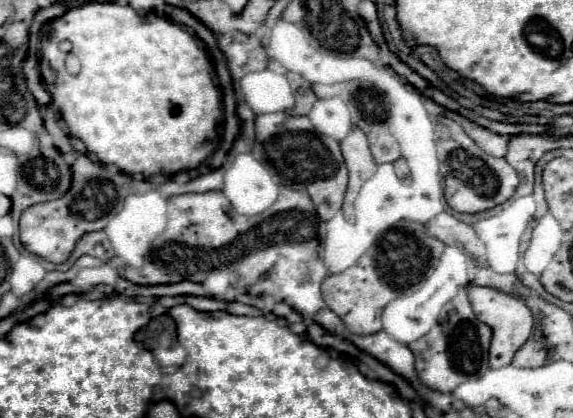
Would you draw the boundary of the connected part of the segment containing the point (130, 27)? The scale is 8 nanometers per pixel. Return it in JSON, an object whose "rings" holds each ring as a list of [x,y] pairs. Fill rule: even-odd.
{"rings":[[[88,1],[54,19],[50,31],[52,41],[46,43],[40,59],[42,77],[54,77],[46,79],[52,103],[66,121],[70,135],[78,137],[100,163],[116,165],[128,175],[170,175],[194,169],[212,155],[220,97],[210,75],[206,51],[182,25],[156,13],[142,17],[130,5]],[[64,39],[72,43],[70,55],[58,49],[58,41]]]}

